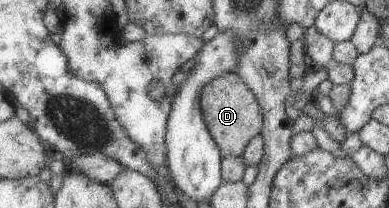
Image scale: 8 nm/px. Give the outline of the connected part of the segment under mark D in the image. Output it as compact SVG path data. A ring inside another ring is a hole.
M225 73L206 82L200 92L200 109L222 157L239 157L251 138L260 134L261 107L236 73Z

